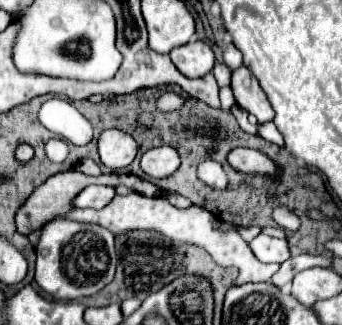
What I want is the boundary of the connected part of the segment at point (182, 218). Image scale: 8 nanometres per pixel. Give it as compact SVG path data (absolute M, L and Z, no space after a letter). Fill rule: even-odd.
M130 192L126 196L114 196L112 202L108 206L104 206L102 210L94 210L94 208L72 210L68 214L68 218L76 218L78 222L100 224L100 226L108 228L112 234L124 234L128 230L142 228L142 230L162 232L170 240L198 244L198 246L206 248L220 266L236 266L238 272L240 272L238 274L238 284L244 284L244 282L266 282L278 270L278 264L276 263L262 264L248 250L248 244L242 240L242 236L236 230L228 230L228 232L214 230L212 228L214 216L206 208L198 208L198 206L192 206L188 210L178 210L172 204L168 204L164 198L148 198L148 196L142 196L138 192Z

